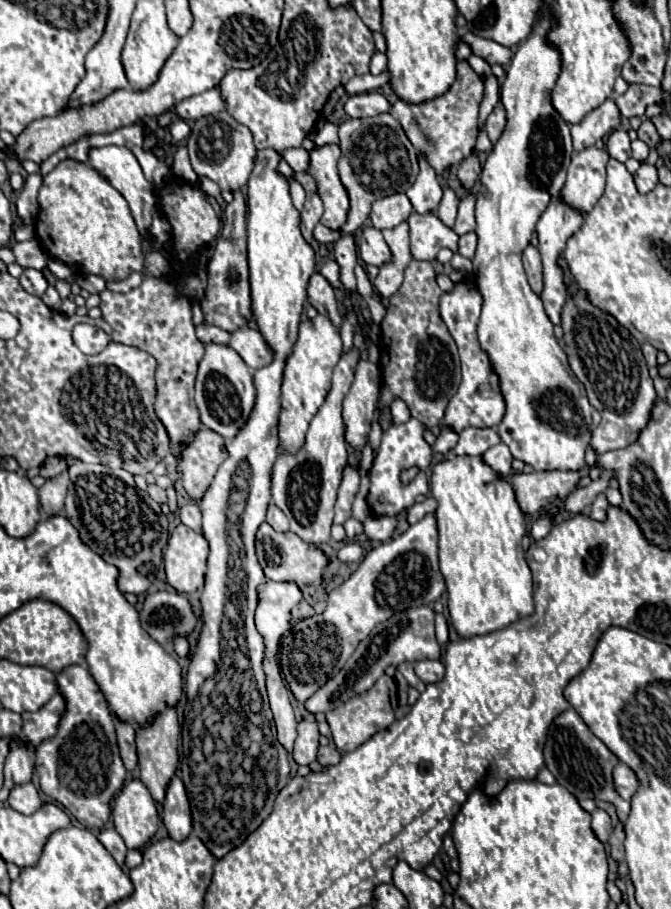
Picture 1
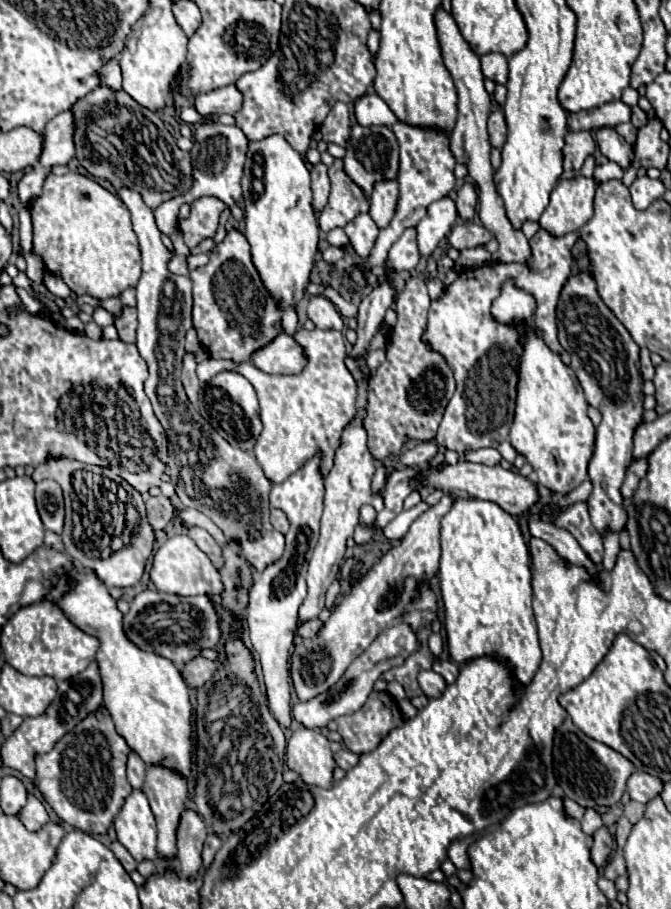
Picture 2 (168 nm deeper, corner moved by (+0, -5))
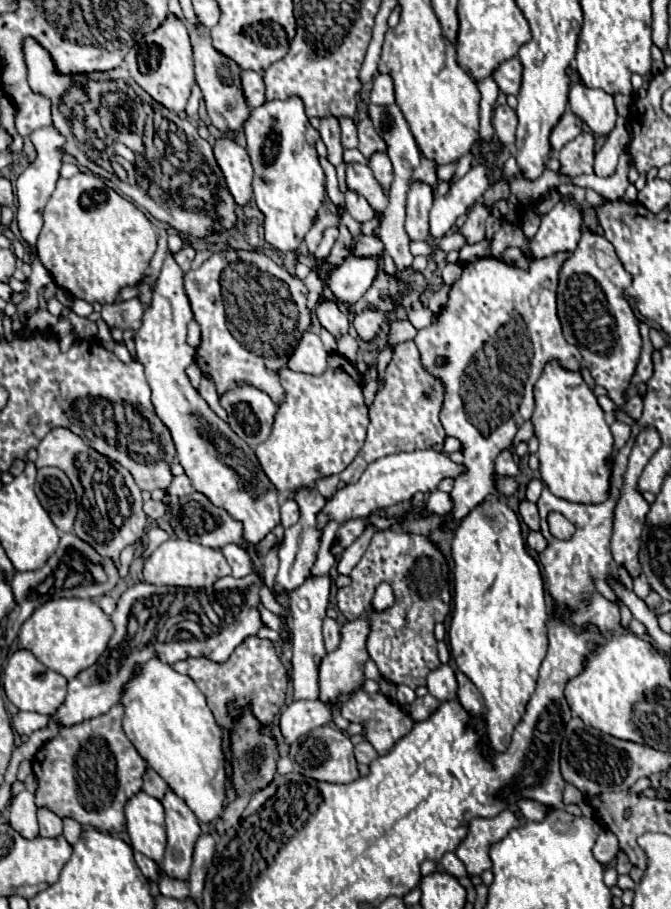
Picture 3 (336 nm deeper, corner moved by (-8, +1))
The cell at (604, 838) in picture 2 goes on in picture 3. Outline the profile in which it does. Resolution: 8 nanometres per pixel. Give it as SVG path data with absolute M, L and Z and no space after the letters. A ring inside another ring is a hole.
M602 830L592 852L594 852L594 858L600 862L600 864L608 864L616 858L616 852L620 850L618 846L618 838L610 832L610 830Z

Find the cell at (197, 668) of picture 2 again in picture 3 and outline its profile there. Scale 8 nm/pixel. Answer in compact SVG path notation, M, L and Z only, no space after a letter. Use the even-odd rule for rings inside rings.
M258 636L246 638L230 654L230 658L226 662L212 662L208 658L186 658L182 662L176 662L174 670L190 676L196 682L196 686L206 696L206 702L208 702L214 718L224 728L232 726L232 722L228 718L228 710L226 710L230 702L236 702L238 706L244 706L250 702L254 708L254 716L264 726L270 726L280 716L280 710L286 702L286 692L288 692L286 670L284 670L282 662L278 660L272 642L262 640Z

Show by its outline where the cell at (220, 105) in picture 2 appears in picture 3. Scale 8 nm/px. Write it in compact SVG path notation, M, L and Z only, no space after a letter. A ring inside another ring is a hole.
M242 72L240 74L240 82L242 82L242 92L246 98L246 104L250 108L258 108L266 102L264 98L264 84L262 84L262 76L256 72Z

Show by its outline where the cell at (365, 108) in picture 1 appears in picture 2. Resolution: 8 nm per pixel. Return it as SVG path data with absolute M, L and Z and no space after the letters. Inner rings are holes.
M374 92L364 94L362 98L356 100L354 104L354 116L358 124L362 126L372 126L372 124L384 124L384 126L394 126L396 116L388 108L388 104Z

